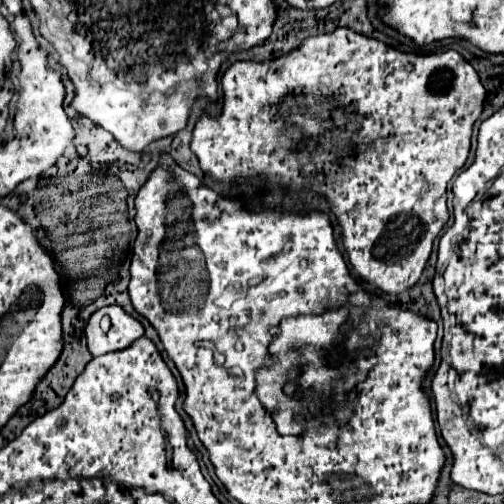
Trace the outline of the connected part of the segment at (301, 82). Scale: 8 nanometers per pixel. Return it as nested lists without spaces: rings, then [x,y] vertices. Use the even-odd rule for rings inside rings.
[[[340,27],[332,35],[318,35],[306,39],[300,49],[284,55],[282,61],[274,59],[264,63],[254,63],[254,61],[234,63],[224,73],[222,87],[224,87],[222,113],[216,119],[202,115],[194,129],[192,151],[196,153],[200,167],[220,183],[232,183],[238,181],[240,177],[264,175],[270,181],[270,187],[268,193],[262,197],[262,203],[268,207],[280,205],[284,193],[302,189],[296,187],[294,181],[284,181],[282,177],[284,159],[292,159],[292,157],[298,159],[296,165],[298,175],[304,161],[310,163],[308,169],[314,167],[312,171],[314,175],[322,173],[326,177],[326,173],[334,175],[336,171],[342,171],[342,175],[352,173],[348,175],[348,179],[346,177],[338,179],[342,183],[342,195],[340,195],[340,187],[332,187],[336,185],[332,183],[336,179],[324,181],[324,185],[328,185],[330,181],[330,189],[338,191],[336,197],[332,195],[328,201],[331,203],[331,211],[338,217],[338,223],[342,227],[342,243],[348,251],[350,263],[364,281],[376,285],[388,295],[400,295],[408,291],[420,279],[424,265],[432,253],[432,243],[450,217],[446,207],[448,181],[468,161],[472,127],[474,121],[480,117],[486,99],[486,91],[474,67],[456,51],[432,53],[432,55],[400,53],[384,45],[382,41],[356,35],[348,27]],[[278,81],[286,85],[286,97],[312,95],[318,105],[330,103],[330,111],[338,109],[334,119],[328,121],[328,129],[324,129],[322,115],[318,117],[308,115],[306,111],[286,113],[286,121],[296,127],[302,127],[306,139],[300,145],[298,139],[286,133],[286,145],[290,145],[290,149],[286,149],[286,157],[282,157],[282,163],[278,159],[278,143],[280,143],[280,129],[286,129],[286,125],[282,127],[266,125],[266,115],[272,115],[272,105],[278,105],[278,97],[280,97]],[[340,127],[346,131],[346,139],[342,143],[340,143],[340,135],[342,135]],[[308,139],[316,143],[312,151]]]

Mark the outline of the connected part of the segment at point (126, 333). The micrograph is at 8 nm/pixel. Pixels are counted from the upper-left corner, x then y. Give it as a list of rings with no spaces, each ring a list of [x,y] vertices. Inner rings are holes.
[[[118,305],[98,309],[88,319],[88,325],[86,325],[88,351],[92,353],[92,357],[98,357],[110,351],[122,351],[142,335],[144,335],[144,327]],[[104,317],[110,317],[110,323],[112,323],[110,331],[102,331]]]

